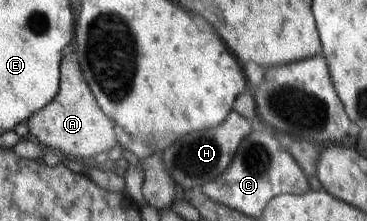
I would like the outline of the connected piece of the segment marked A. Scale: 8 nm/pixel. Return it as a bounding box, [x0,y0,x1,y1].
[28,45,120,161]

